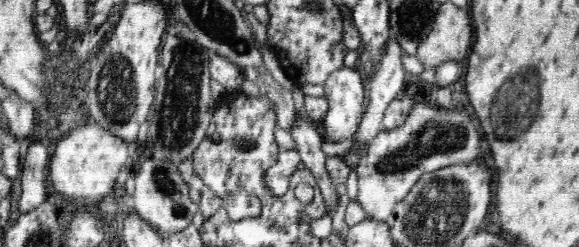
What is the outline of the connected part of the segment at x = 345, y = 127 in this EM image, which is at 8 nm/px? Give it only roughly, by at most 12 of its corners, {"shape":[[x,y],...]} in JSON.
{"shape":[[343,66],[324,83],[326,141],[355,135],[367,107],[363,75]]}

